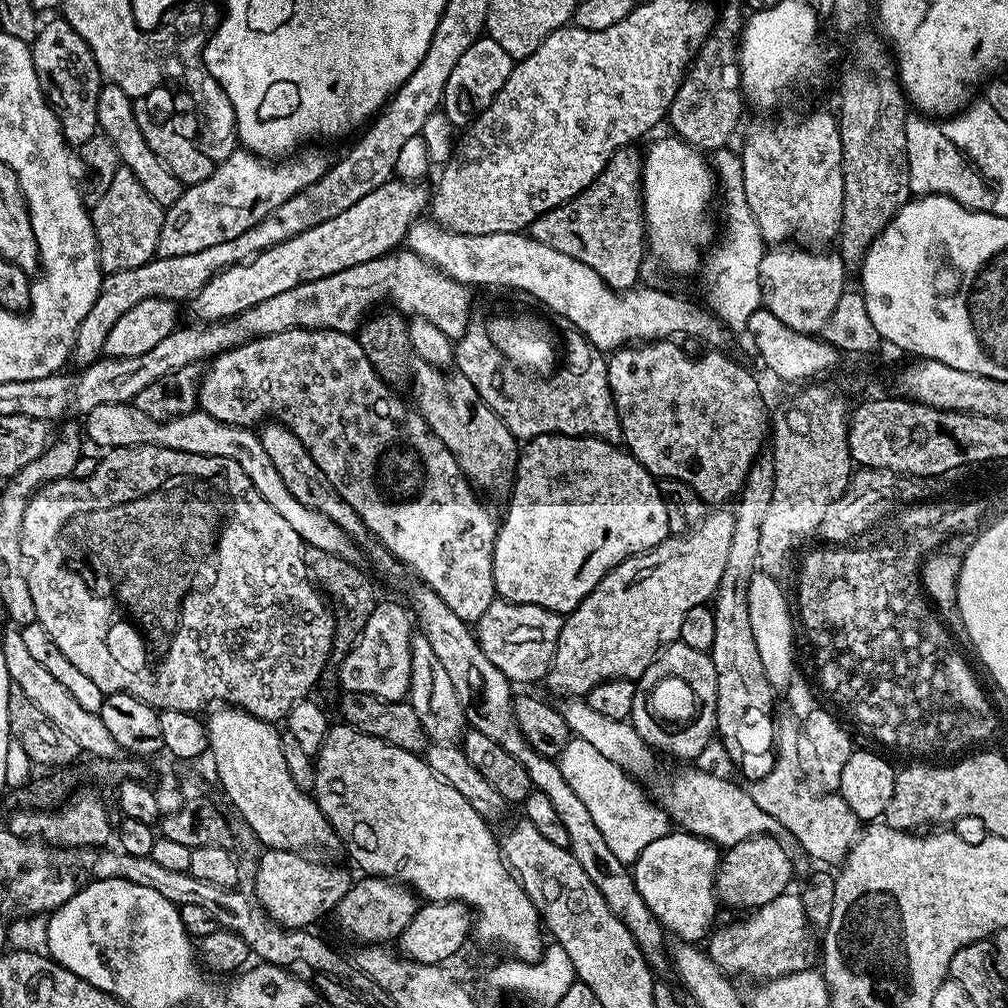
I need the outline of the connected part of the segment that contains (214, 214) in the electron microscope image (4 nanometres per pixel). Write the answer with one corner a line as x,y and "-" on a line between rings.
237,150
228,160
213,167
210,178
206,182
189,184
184,192
164,213
162,222
162,234
158,238
157,256
181,256
182,254
198,254
198,250
207,250
209,246
218,246
218,242
230,242
230,238
238,238
238,234
246,234
254,226
258,226
267,216
272,215
290,198
302,191
306,186
318,182
322,174
328,171
329,161
324,161
320,152
299,153
300,160
296,158
280,158
271,168
267,159
256,156
247,150

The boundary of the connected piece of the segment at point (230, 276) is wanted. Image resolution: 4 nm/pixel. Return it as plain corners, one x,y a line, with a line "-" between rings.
399,178
388,180
378,186
378,190
366,194
366,198
354,202
350,210
338,214
338,218
330,218
330,222
322,222
322,226
304,230
278,246
270,246
270,250
258,253
252,260
222,270
210,278
191,301
197,321
215,322
237,316
258,306
258,302
266,302
266,298
274,298
274,294
282,294
282,290
294,290
299,284
338,274
338,270
370,262
399,249
405,243
410,226
429,211
430,192
424,186

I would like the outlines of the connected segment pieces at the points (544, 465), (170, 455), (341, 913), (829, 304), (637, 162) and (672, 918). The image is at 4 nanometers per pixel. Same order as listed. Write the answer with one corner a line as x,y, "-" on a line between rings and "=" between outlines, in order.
546,434
523,445
520,459
516,461
516,475
512,482
512,490
507,497
508,509
504,512
504,520
499,521
494,542
492,565
494,566
494,586
499,599
508,600
511,604
529,604
542,606
548,612
569,614
606,578
614,566
618,566
626,558
637,556
656,548
667,540
670,533
667,526
667,510
662,494
659,493
657,477
652,476
647,470
632,457
631,452
623,447
612,444
608,440
599,440
597,436
559,436
=
138,444
130,448
109,448
99,457
99,461
98,470
95,470
90,478
82,478
81,480
65,478
39,488
30,498
22,518
22,554
30,565
27,569
30,598
34,598
37,621
46,630
46,634
50,634
50,638
54,638
54,646
58,646
58,650
62,650
62,654
66,654
66,658
70,658
70,662
74,662
74,666
78,666
78,670
82,670
82,674
86,674
86,678
93,680
94,686
98,686
98,690
102,690
105,694
125,692
157,710
182,710
193,714
199,713
201,711
199,708
205,707
204,709
207,709
219,702
224,706
241,708
259,720
283,721
287,717
288,711
299,700
305,699
311,693
308,691
319,682
320,675
323,674
324,667
328,664
328,658
330,659
333,655
332,642
335,640
335,618
332,616
331,607
326,603
321,589
308,574
308,567
304,561
305,545
298,533
286,523
286,518
282,518
282,514
278,514
278,510
274,510
274,506
270,506
270,502
266,502
266,498
262,498
262,494
254,486
254,482
250,482
246,470
242,470
242,466
238,466
238,462
234,462
230,458
190,454
182,450
163,448
157,444
=
364,876
360,881
353,883
352,888
346,894
346,898
342,898
342,902
338,902
334,909
336,915
336,924
348,936
360,940
361,945
366,944
383,944
399,941
402,930
406,930
406,926
410,926
410,922
414,918
414,914
418,911
418,897
415,892
406,884
397,884
395,880
385,880
382,876
=
772,246
760,259
760,294
763,307
791,330
815,337
823,333
830,314
846,290
844,260
835,251
809,250
804,246
=
636,146
619,148
606,162
602,174
590,186
582,189
573,200
558,205
554,210
542,214
530,226
533,240
546,246
554,246
554,250
562,250
562,254
570,254
578,262
590,266
602,282
617,290
632,290
637,287
636,279
640,276
640,267
644,264
646,253
646,225
644,222
644,194
642,181
644,178
644,157
641,149
=
671,830
642,849
634,863
636,889
665,933
673,932
682,942
700,942
713,931
712,919
718,909
716,870
721,855
712,841
683,830

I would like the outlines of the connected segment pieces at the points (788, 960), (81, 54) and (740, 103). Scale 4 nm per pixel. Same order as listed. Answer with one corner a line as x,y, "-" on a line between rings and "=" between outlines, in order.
799,893
778,895
748,916
746,920
713,931
707,941
706,951
721,972
730,976
745,973
753,981
763,982
784,977
786,973
811,971
819,963
820,950
817,941
815,944
808,940
810,925
=
56,18
37,31
30,47
38,82
49,106
60,119
65,144
79,146
86,143
98,132
98,94
102,87
100,67
98,62
94,62
90,46
86,46
82,36
64,19
=
728,8
717,19
712,35
705,40
696,59
692,61
674,102
666,117
672,123
671,131
697,150
720,148
736,132
740,124
740,111
746,108
746,100
740,87
740,61
738,41
742,31
742,16

